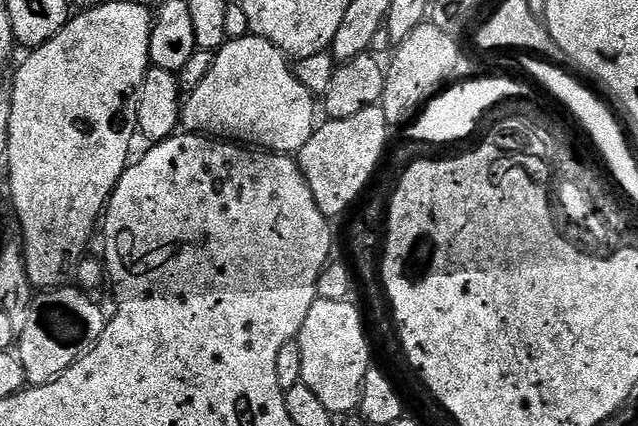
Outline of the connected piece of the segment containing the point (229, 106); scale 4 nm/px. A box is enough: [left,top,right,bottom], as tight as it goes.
[181,33,317,155]

